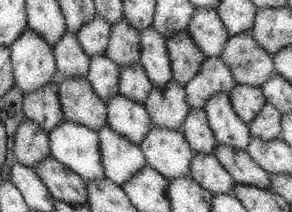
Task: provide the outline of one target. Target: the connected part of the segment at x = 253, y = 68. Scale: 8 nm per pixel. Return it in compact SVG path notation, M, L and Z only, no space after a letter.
M250 32L230 36L220 58L237 84L260 87L276 72L272 56L253 39Z

